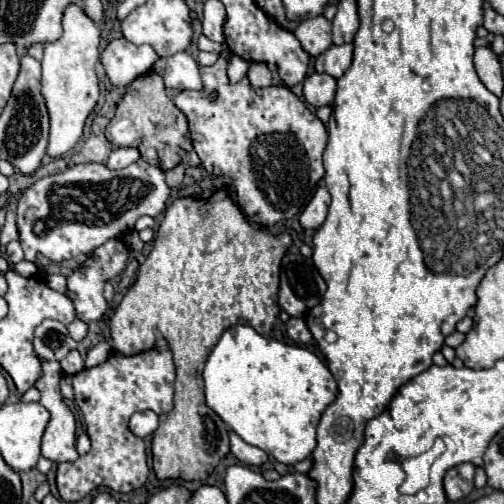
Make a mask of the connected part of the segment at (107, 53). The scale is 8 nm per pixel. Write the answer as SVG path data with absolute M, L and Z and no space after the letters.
M118 38L104 48L100 60L110 82L120 88L146 74L154 66L158 56L150 46L136 46L126 38Z

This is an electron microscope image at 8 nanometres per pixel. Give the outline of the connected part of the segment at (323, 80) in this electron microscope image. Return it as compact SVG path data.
M314 72L304 80L304 98L314 108L332 104L334 92L336 92L336 80L330 74Z

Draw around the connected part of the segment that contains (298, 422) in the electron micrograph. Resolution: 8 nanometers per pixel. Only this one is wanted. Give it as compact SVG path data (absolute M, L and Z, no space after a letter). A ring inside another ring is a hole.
M236 324L220 336L204 366L206 404L248 444L264 450L282 464L296 464L316 448L316 426L326 406L336 398L336 380L326 364L310 350L260 336L254 328Z

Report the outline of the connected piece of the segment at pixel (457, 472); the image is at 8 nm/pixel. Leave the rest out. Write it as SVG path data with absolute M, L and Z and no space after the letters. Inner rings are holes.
M458 464L446 472L444 490L450 502L458 502L472 492L474 474L476 474L476 466L472 464Z

